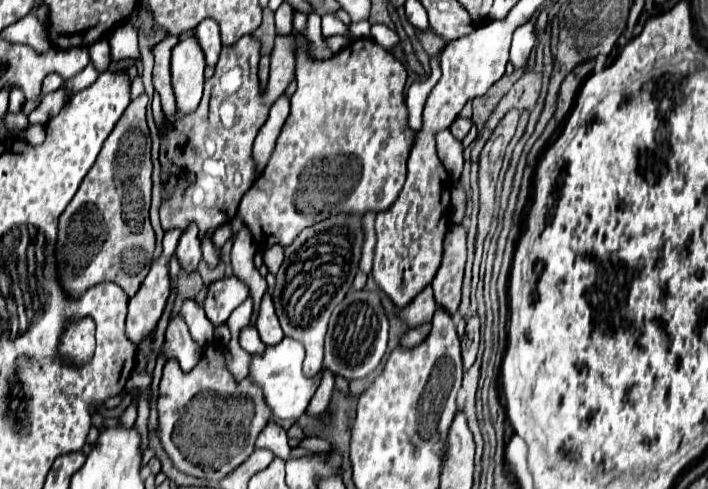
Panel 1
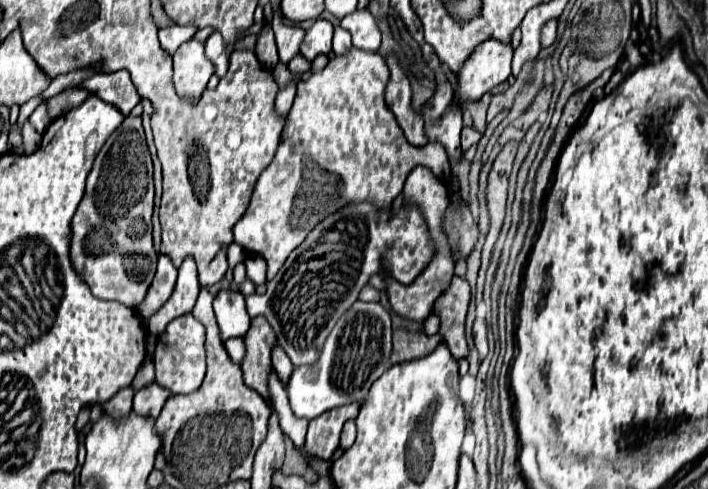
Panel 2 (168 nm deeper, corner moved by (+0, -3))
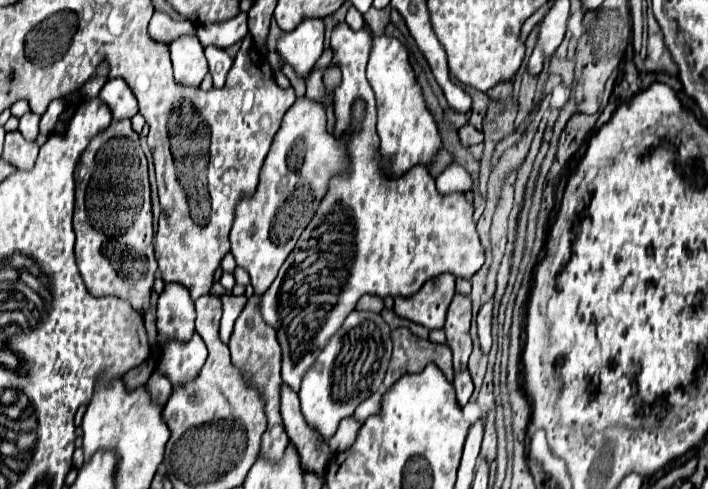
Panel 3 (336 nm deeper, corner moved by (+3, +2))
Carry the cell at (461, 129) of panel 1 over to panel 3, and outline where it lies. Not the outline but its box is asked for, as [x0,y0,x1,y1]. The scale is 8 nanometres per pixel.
[458,124,482,146]

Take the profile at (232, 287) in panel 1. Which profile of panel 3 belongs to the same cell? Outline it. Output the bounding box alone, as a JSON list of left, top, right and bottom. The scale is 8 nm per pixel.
[220,294,248,342]

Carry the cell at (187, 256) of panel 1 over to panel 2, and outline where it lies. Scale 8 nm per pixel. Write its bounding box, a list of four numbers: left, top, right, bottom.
[149,257,199,333]

